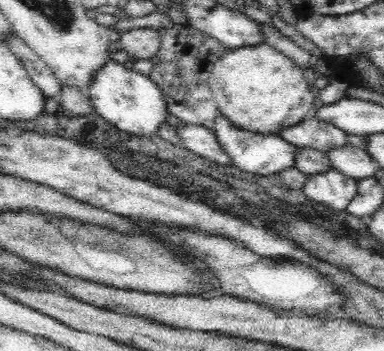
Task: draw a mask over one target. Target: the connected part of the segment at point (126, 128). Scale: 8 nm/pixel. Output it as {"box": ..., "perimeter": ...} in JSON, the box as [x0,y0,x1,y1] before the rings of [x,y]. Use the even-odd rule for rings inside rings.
{"box":[88,58,170,136],"perimeter":[[[112,58],[102,66],[100,72],[96,72],[88,90],[92,110],[98,112],[104,120],[112,122],[122,132],[130,132],[136,136],[158,134],[158,126],[166,122],[166,116],[170,114],[162,98],[162,90],[160,86],[156,86],[156,82],[152,82],[148,76],[142,76],[134,68],[128,68],[126,64],[114,62]]]}

